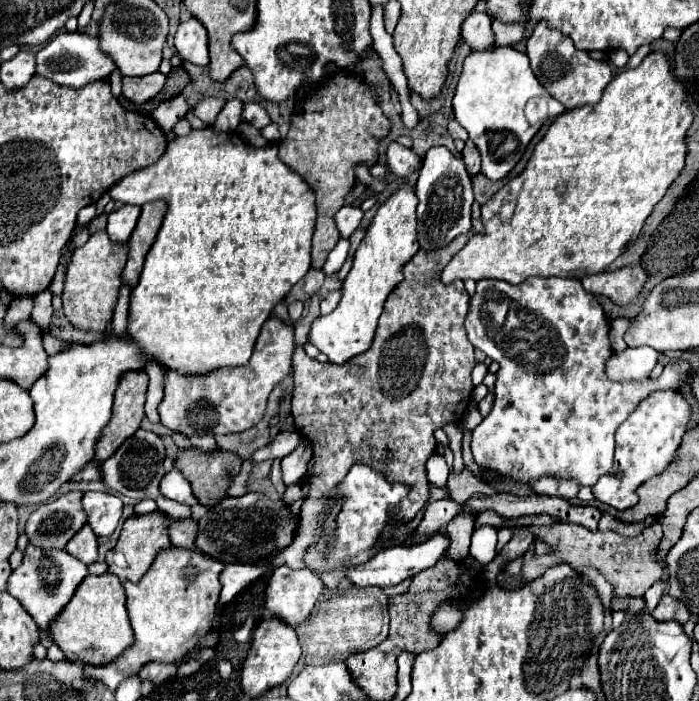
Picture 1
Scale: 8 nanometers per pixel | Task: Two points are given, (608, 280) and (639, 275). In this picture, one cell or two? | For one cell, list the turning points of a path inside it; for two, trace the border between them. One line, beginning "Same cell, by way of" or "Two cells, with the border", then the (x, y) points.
Same cell, by way of (623, 280)

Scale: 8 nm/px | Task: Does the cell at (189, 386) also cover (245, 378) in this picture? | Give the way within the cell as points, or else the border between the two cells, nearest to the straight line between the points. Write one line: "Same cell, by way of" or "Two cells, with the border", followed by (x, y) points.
Same cell, by way of (217, 382)

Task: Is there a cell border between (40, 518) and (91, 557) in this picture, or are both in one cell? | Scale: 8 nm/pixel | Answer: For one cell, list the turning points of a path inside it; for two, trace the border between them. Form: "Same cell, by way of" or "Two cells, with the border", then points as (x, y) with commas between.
Two cells, with the border (65, 550), (65, 547), (68, 545), (68, 542), (74, 536), (76, 536), (76, 534), (80, 532), (80, 530), (84, 528), (86, 524), (88, 524)

